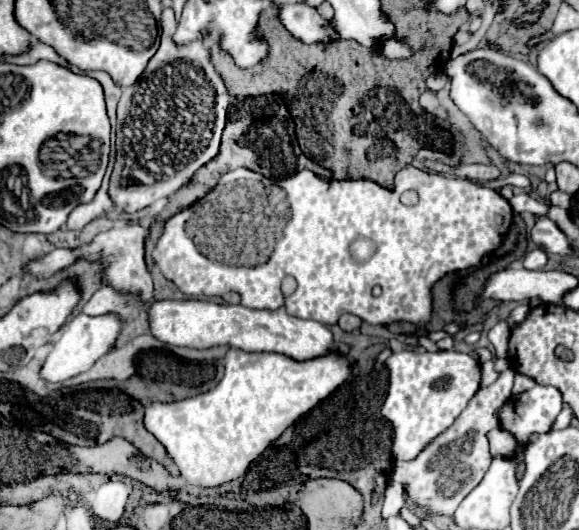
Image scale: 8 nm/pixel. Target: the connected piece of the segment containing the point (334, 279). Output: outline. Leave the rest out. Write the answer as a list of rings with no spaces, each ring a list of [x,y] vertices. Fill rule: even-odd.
[[[412,166],[401,169],[395,175],[394,184],[394,188],[388,190],[372,180],[324,180],[312,170],[302,170],[282,180],[266,180],[248,168],[232,170],[222,174],[202,200],[164,224],[152,258],[162,276],[186,296],[222,296],[224,292],[236,292],[240,294],[240,304],[246,308],[284,308],[290,316],[312,318],[322,324],[338,324],[340,316],[348,312],[376,326],[398,320],[422,326],[432,314],[432,284],[448,272],[462,272],[476,266],[484,254],[496,250],[512,224],[512,208],[496,190],[476,186],[470,180],[430,174]],[[406,190],[418,192],[420,200],[414,206],[404,206],[400,202]],[[288,198],[292,216],[282,222],[282,216],[288,216]],[[282,224],[284,230],[278,234],[278,242],[274,242],[270,256],[270,226]],[[284,276],[294,276],[298,282],[296,292],[288,298],[284,298],[280,290]],[[374,286],[380,286],[380,296],[372,294]]]

